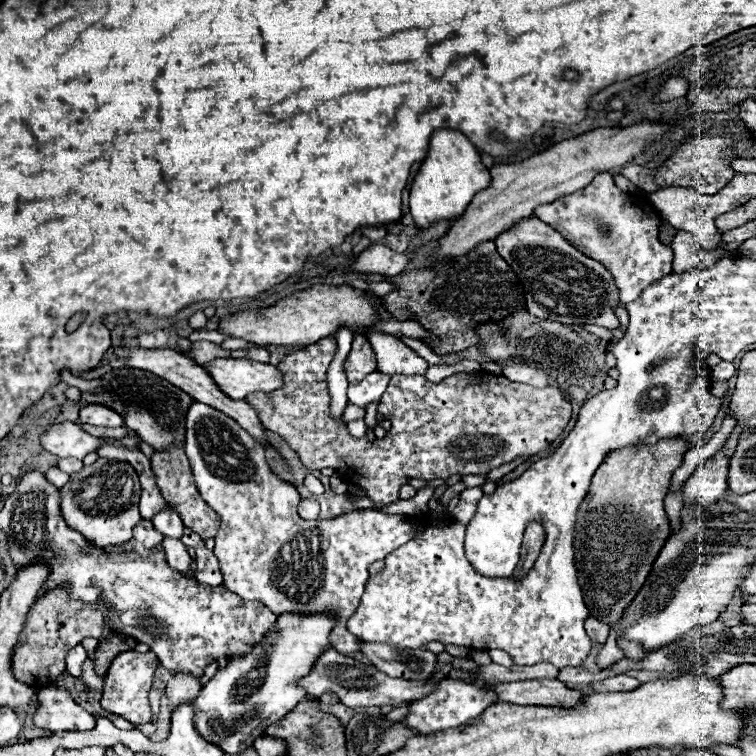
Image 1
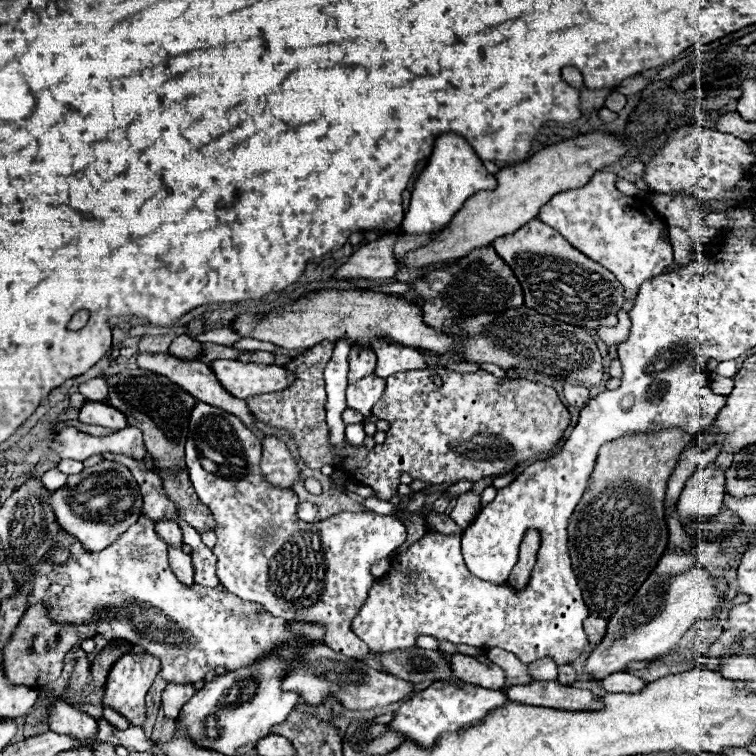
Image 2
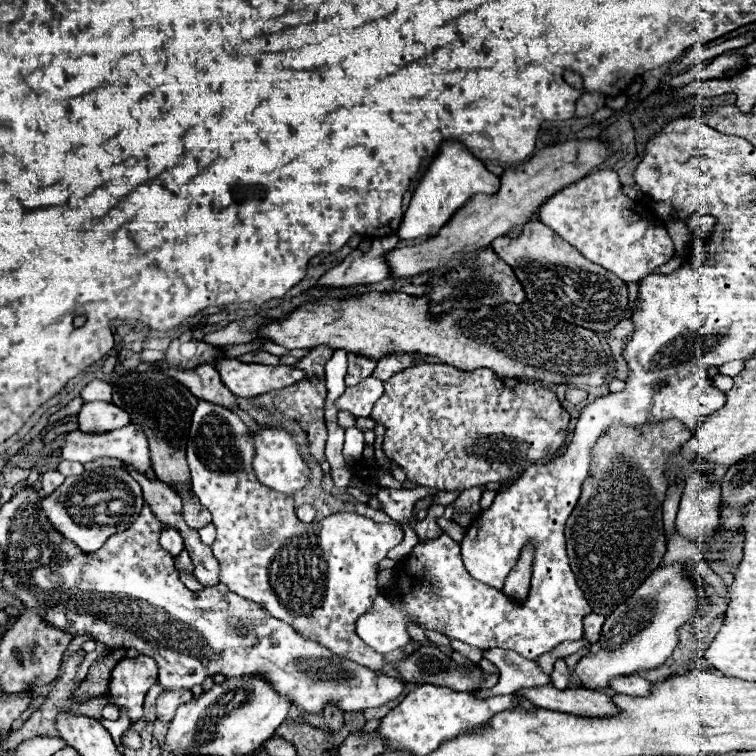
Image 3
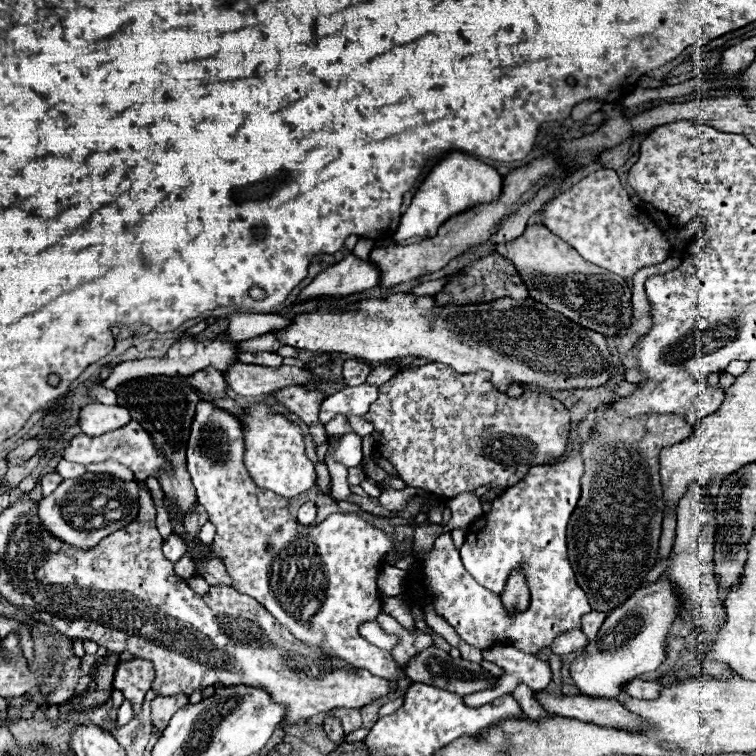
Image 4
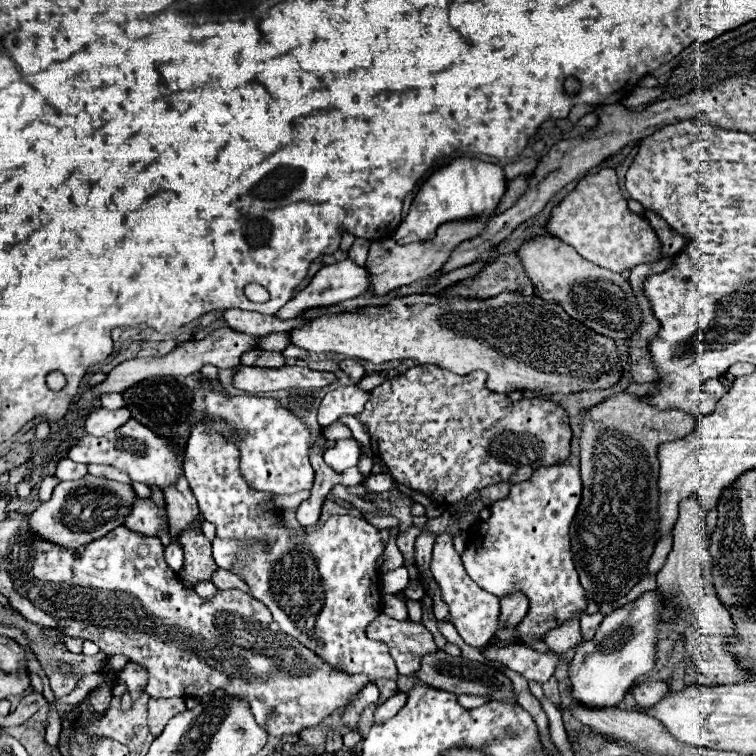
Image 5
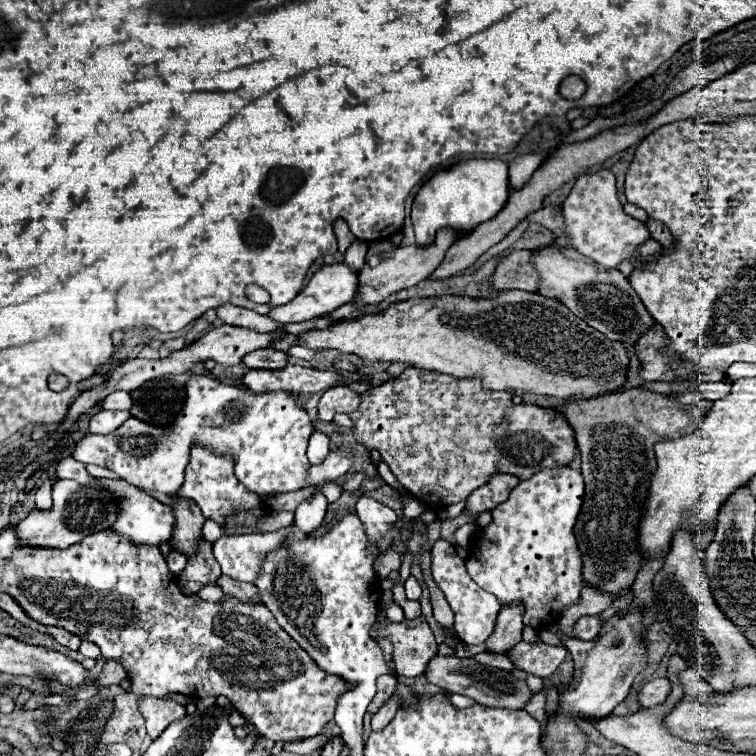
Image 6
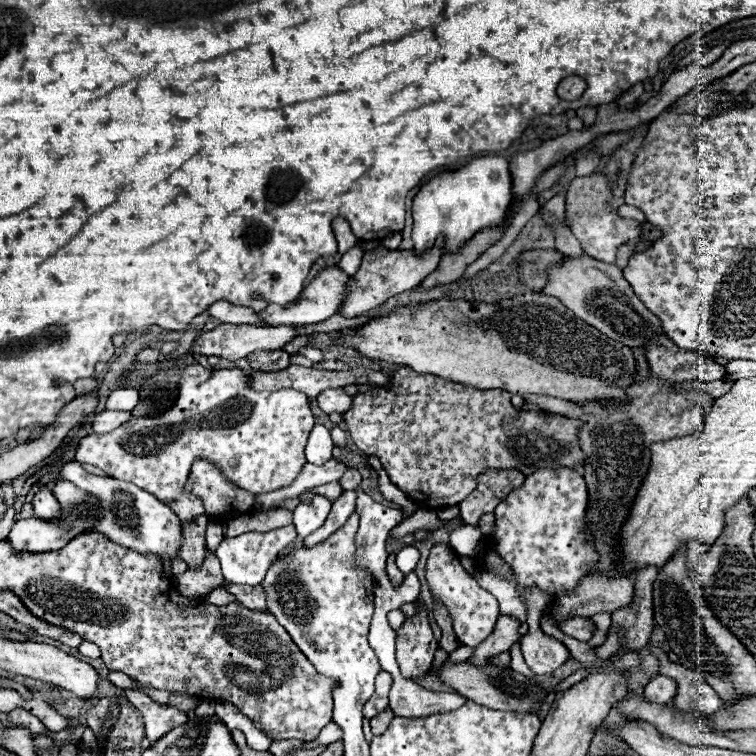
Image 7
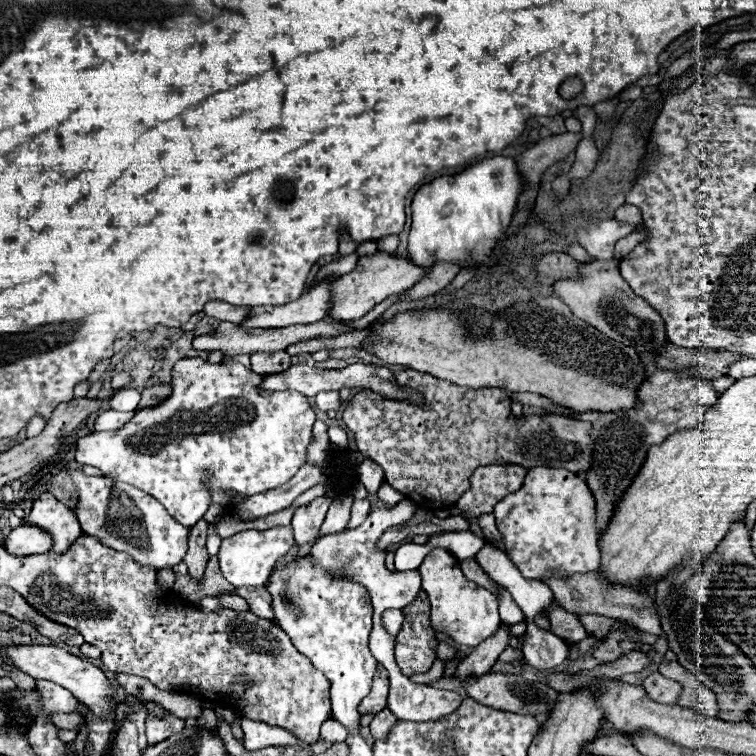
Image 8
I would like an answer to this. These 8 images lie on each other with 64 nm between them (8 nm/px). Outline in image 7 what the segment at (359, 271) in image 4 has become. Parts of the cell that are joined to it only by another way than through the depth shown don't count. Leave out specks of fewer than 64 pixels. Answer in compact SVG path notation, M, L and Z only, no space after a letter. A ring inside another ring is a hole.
M328 266L328 268L320 270L314 276L314 280L302 290L302 294L298 296L298 300L294 300L292 304L284 304L284 306L270 304L258 316L268 326L296 326L296 324L316 324L316 322L322 322L322 320L330 318L334 312L340 310L340 306L342 306L342 302L346 298L348 280L350 280L350 276L346 272L342 272L338 266Z

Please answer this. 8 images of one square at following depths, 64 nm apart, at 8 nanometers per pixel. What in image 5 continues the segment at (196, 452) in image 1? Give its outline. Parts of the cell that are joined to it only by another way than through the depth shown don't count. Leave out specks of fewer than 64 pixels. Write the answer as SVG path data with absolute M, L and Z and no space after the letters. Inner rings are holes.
M204 418L202 426L192 428L186 456L184 456L184 474L190 482L198 506L204 512L204 520L216 524L216 536L222 540L242 540L248 546L242 546L236 552L236 562L232 572L248 584L250 596L264 602L272 612L274 620L284 632L294 636L300 644L314 650L332 664L336 670L346 674L368 674L370 678L396 680L398 670L384 642L374 642L366 638L368 624L382 612L382 594L378 588L378 570L376 560L382 556L386 544L380 538L380 530L368 524L364 518L340 514L330 516L320 530L304 532L290 530L286 524L280 526L282 508L274 506L274 494L256 492L250 488L240 474L240 450L236 446L236 432L226 426L220 418Z

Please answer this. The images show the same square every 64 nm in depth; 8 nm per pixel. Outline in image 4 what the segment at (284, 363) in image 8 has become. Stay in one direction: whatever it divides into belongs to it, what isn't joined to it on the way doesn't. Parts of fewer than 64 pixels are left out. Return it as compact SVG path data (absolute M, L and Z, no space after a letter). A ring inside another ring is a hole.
M244 352L244 354L238 354L238 362L278 368L278 366L282 366L282 356L278 356L274 352Z

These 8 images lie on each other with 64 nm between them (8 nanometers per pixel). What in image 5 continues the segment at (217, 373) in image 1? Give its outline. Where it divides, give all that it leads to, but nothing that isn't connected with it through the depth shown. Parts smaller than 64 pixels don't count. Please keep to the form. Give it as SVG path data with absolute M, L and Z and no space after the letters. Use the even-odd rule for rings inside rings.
M238 366L232 378L234 388L246 394L262 394L262 392L284 390L284 388L318 390L332 382L336 382L336 376L332 372L316 372L300 366L282 366L282 368Z

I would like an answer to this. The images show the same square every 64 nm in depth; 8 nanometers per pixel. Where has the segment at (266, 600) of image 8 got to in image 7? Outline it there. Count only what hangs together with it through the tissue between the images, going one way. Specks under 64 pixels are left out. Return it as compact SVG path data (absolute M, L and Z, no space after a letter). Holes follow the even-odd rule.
M224 580L224 588L230 594L234 594L246 608L266 610L266 596L264 596L264 590L260 586L252 588L252 586L244 586L244 584L230 584L228 580Z

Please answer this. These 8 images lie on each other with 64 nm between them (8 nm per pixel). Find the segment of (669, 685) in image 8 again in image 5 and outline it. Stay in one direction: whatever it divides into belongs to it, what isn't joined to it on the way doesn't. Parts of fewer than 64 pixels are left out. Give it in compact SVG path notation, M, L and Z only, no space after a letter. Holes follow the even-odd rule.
M642 682L632 688L632 694L640 706L654 706L668 692L666 682Z

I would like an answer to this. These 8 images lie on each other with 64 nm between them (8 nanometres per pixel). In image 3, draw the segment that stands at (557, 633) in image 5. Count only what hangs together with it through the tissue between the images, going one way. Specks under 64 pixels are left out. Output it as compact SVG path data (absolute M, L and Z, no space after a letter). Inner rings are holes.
M580 640L580 642L568 642L568 644L560 644L556 650L552 650L552 656L554 658L566 658L570 654L574 654L576 650L584 648L588 642L586 640Z

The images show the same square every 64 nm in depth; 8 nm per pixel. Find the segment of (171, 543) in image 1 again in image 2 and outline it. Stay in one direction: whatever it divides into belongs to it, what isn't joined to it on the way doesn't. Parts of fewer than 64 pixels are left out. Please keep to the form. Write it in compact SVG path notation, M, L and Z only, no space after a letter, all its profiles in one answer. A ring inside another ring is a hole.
M168 546L168 558L170 558L170 568L178 576L180 582L192 586L194 580L194 568L192 568L192 556L182 552L182 546Z

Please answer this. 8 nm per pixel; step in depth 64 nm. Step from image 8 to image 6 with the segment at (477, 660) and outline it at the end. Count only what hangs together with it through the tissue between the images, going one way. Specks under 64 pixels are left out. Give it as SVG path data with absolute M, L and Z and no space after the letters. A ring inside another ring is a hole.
M504 604L498 614L496 628L486 640L486 652L506 652L508 648L516 646L522 640L522 616L522 604Z

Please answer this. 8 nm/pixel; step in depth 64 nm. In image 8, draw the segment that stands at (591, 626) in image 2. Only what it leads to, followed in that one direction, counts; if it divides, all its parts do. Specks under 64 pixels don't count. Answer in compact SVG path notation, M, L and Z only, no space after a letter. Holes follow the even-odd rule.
M552 604L548 610L544 610L544 616L550 618L550 626L552 626L550 630L564 640L580 642L588 638L588 632L576 614L568 614L562 608L558 608L556 604Z

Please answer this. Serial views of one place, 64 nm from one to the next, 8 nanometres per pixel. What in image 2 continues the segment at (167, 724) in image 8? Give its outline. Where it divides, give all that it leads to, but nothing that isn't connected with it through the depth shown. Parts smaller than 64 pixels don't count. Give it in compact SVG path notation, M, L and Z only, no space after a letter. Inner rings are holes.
M168 684L162 692L162 708L166 718L176 720L180 708L196 694L194 684Z

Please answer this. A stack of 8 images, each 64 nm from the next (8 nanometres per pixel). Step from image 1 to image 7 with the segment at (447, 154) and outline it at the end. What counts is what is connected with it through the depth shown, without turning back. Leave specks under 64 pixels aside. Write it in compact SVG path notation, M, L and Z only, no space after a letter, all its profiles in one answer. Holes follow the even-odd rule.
M476 158L456 172L438 174L414 196L414 250L426 252L434 246L438 234L446 236L444 252L456 250L460 244L464 244L464 240L470 240L476 232L480 232L480 228L502 222L510 202L512 178L508 172L508 160L504 158Z

